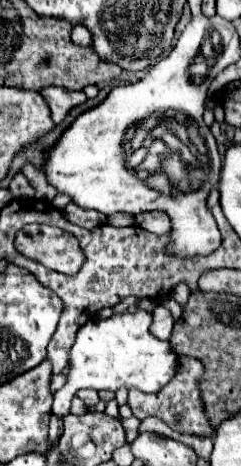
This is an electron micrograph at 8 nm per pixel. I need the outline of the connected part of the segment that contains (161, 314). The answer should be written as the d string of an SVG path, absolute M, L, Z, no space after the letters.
M157 305L153 309L153 333L159 337L159 339L169 339L171 335L171 329L173 329L173 315L171 311L165 307L165 305Z

